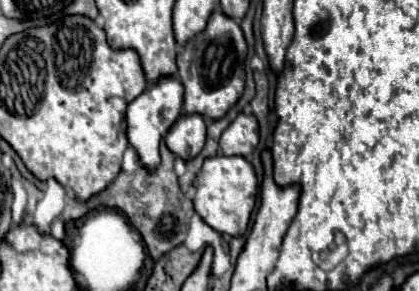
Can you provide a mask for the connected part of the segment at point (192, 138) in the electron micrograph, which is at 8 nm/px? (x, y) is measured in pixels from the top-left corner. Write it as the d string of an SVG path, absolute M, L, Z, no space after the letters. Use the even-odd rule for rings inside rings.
M199 113L181 115L165 133L165 143L181 159L193 159L205 145L205 129L205 121Z

